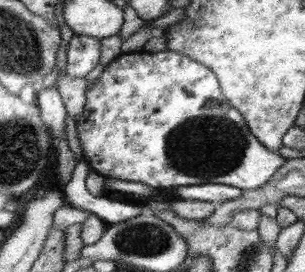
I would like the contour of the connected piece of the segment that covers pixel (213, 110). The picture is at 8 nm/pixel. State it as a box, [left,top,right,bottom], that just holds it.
[74,51,286,191]

